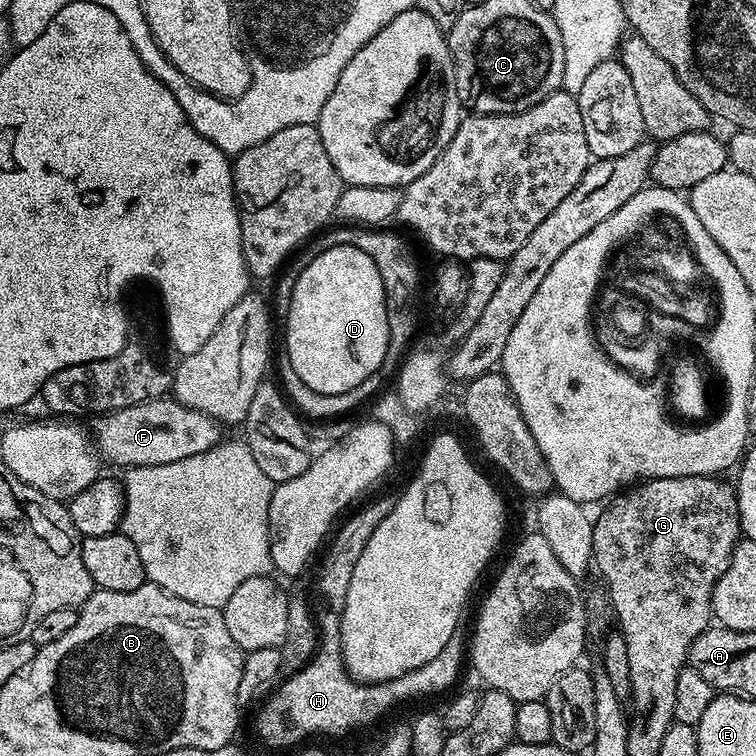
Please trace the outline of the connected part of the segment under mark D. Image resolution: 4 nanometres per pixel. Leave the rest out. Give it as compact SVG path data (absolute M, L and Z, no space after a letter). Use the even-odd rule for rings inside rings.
M334 246L299 271L287 301L287 363L310 390L346 394L377 375L388 353L386 298L378 266L354 246Z

